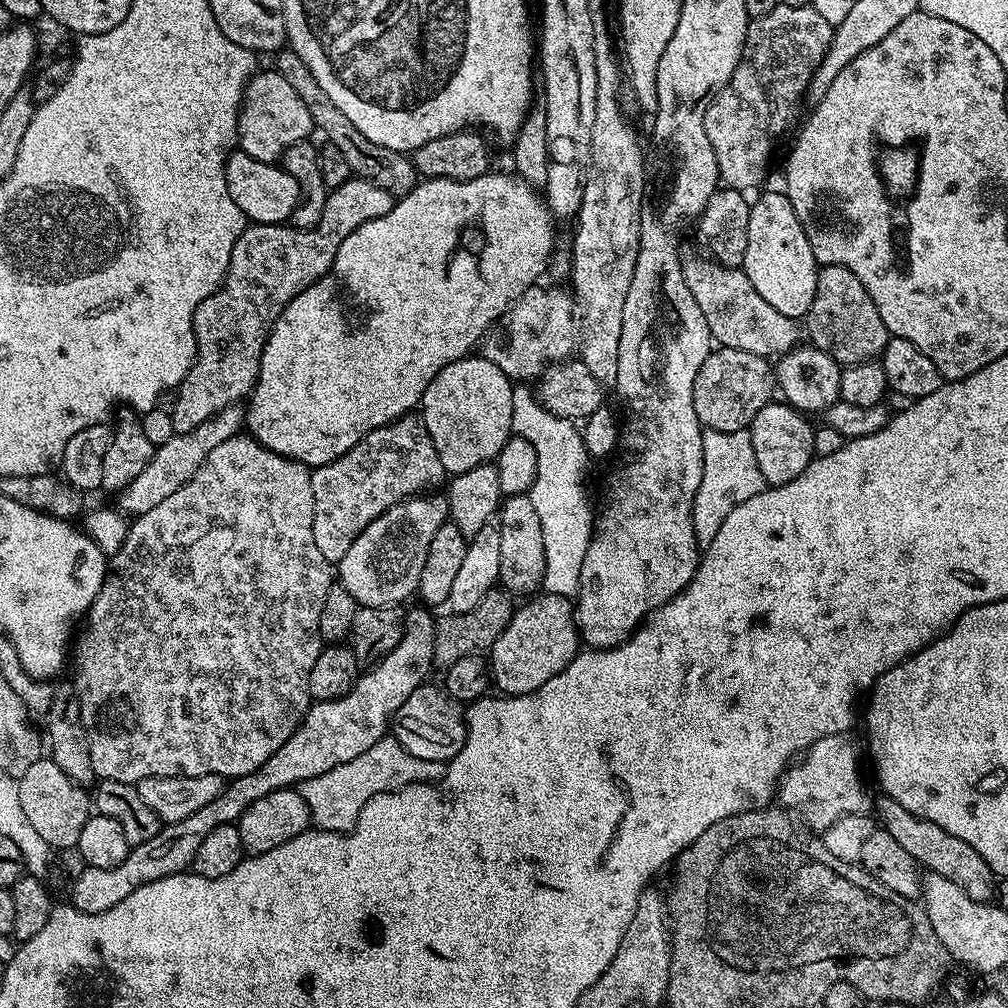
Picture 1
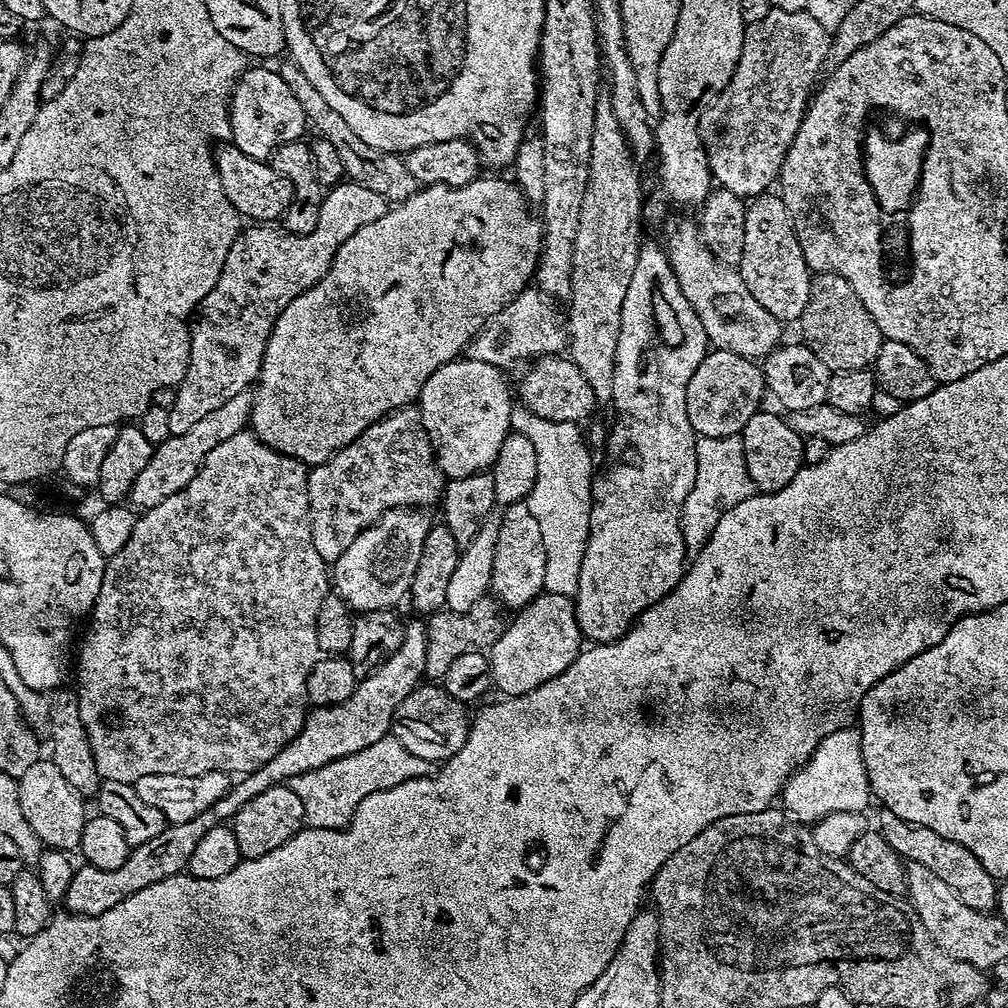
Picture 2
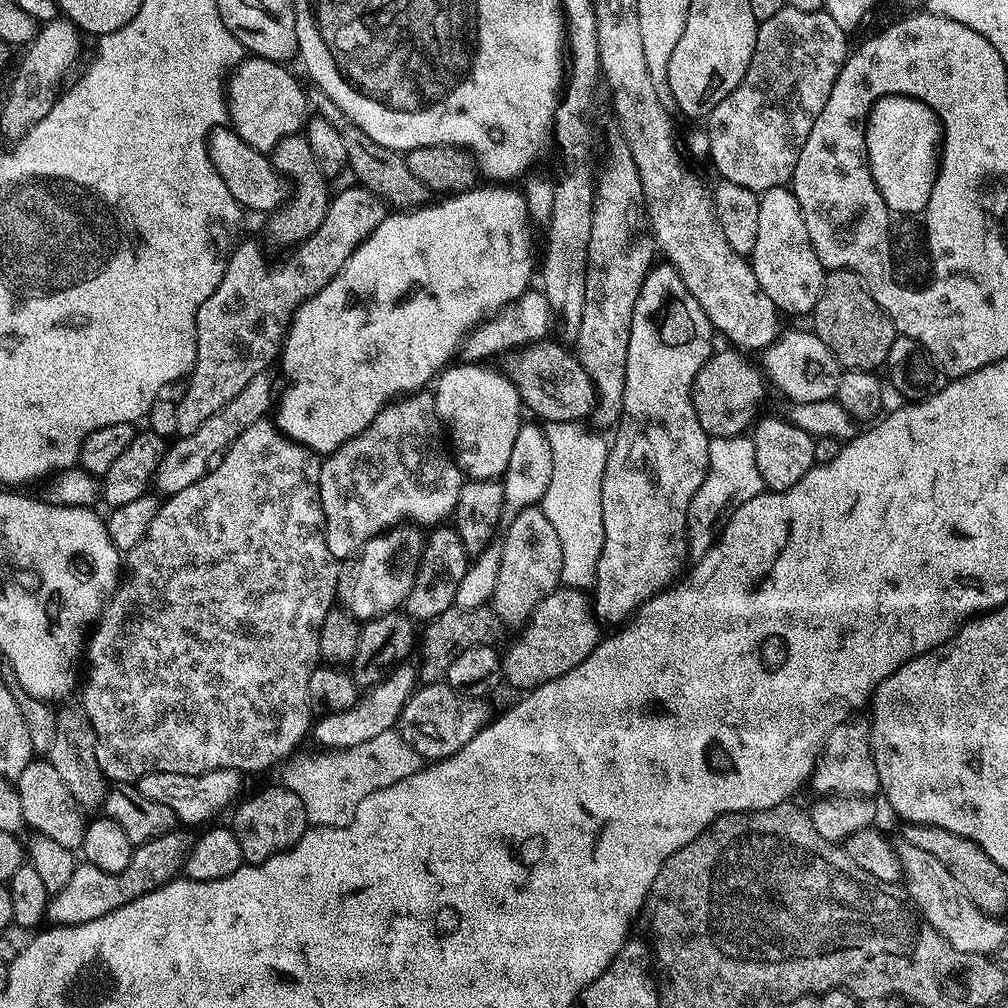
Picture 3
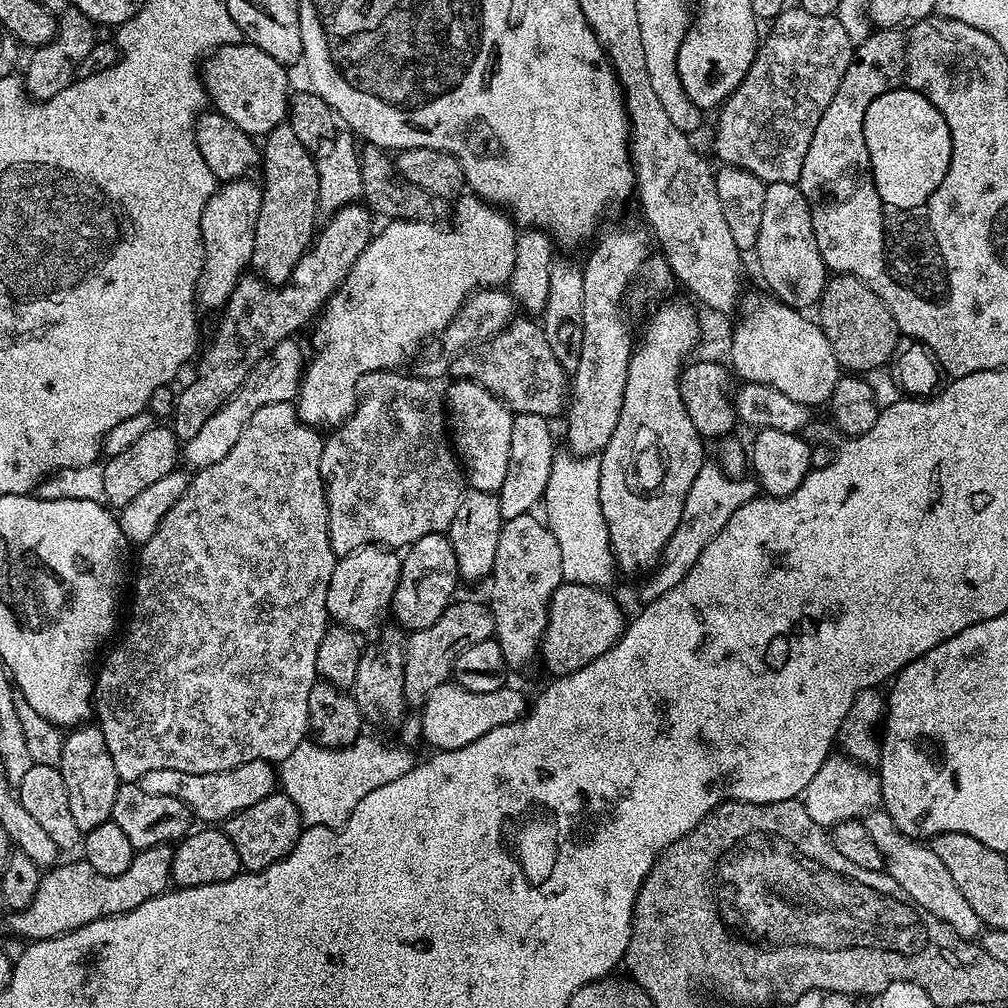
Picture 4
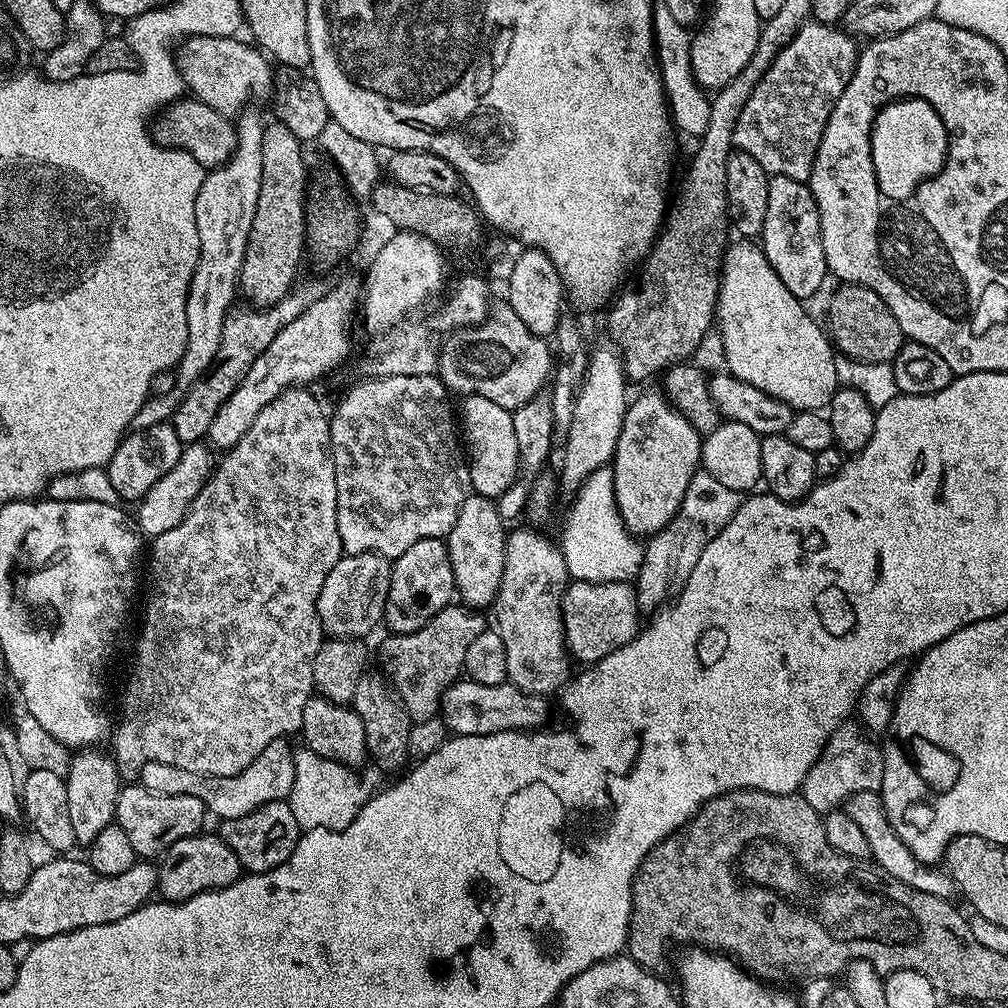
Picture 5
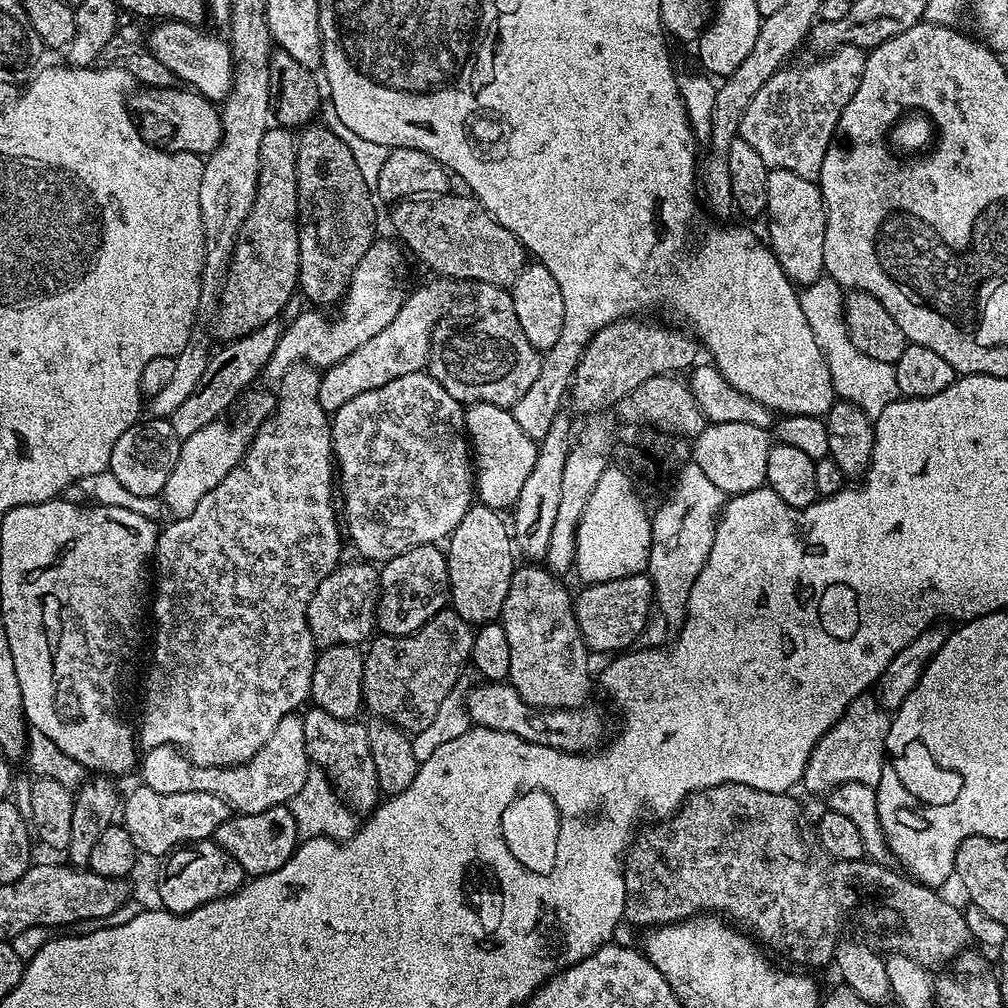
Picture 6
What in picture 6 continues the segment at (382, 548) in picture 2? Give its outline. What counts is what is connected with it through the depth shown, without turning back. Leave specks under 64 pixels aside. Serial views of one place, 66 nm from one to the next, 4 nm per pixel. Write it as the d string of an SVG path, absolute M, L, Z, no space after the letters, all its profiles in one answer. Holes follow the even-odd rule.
M341 563L329 576L322 578L322 582L318 582L314 594L308 600L308 625L312 639L317 645L360 646L373 635L376 623L376 598L380 591L380 573L375 563L359 563Z

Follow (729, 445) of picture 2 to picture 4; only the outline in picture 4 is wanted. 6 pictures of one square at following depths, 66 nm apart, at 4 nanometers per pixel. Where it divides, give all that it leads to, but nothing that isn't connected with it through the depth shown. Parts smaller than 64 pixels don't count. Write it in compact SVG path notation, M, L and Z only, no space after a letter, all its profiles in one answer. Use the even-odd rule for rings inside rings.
M704 463L702 470L698 470L698 478L694 478L694 486L690 486L690 494L686 494L678 530L670 534L670 542L666 542L658 563L647 573L648 581L640 588L641 601L656 600L662 594L666 594L666 590L674 590L674 586L678 586L678 582L686 578L690 566L698 562L698 554L702 554L702 550L706 550L708 543L720 533L722 526L730 522L734 510L756 499L757 485L751 479L746 479L729 476L719 463Z

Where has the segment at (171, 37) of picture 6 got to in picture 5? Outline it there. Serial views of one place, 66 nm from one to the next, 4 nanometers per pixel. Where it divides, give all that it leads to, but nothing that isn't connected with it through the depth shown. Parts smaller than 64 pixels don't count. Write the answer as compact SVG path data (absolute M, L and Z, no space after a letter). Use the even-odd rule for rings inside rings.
M190 36L181 39L174 55L185 89L195 99L206 102L206 106L214 106L218 114L229 118L245 111L252 95L268 96L274 88L273 65L259 47L248 44L231 36Z

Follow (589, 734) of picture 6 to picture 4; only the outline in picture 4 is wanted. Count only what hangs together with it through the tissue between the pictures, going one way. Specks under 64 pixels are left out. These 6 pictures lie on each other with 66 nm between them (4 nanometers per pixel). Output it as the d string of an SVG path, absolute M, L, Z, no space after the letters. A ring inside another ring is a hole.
M447 682L431 690L419 713L418 724L428 724L428 728L424 732L430 732L430 726L434 726L430 734L436 734L434 736L436 740L431 747L449 752L454 750L454 746L461 748L482 738L482 734L486 734L498 726L506 726L516 720L524 719L529 708L529 701L524 701L523 694L511 686L490 690L490 694L474 694L463 688L461 684Z

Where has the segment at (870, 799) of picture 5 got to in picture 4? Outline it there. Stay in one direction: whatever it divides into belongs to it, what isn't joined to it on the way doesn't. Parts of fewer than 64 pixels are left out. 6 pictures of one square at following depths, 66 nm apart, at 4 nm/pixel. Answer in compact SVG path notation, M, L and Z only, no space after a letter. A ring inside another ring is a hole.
M872 810L863 817L862 823L866 826L866 834L870 834L874 846L884 859L884 871L898 886L902 886L905 897L911 900L917 908L928 912L934 918L948 924L957 936L964 939L975 939L982 930L980 919L974 914L970 902L954 886L954 878L950 878L950 870L942 866L942 858L934 854L934 850L919 839L913 838L900 831L900 827L890 818L890 814L883 810Z

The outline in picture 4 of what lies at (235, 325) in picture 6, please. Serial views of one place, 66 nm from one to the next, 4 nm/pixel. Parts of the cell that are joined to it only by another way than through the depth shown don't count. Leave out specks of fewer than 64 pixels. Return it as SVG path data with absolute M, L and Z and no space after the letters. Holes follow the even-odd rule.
M288 122L279 124L262 140L264 184L254 230L251 267L266 284L279 286L292 279L294 266L304 257L318 232L318 170L316 157L294 134Z

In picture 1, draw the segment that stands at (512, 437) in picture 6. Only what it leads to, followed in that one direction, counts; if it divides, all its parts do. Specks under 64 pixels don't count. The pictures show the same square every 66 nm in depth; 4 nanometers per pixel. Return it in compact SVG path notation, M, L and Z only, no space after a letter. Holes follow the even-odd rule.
M469 355L467 358L456 361L451 368L443 368L430 382L422 401L422 423L428 433L432 435L433 442L440 452L442 466L445 473L459 474L466 470L474 470L474 466L487 464L499 457L500 451L511 440L514 433L512 430L512 390L513 381L509 380L493 360L483 355Z

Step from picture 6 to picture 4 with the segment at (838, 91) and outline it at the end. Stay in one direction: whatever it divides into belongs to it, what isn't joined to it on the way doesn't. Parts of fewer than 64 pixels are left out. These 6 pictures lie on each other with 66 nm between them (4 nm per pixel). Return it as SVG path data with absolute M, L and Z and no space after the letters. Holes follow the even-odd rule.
M797 6L785 7L771 21L768 37L756 49L756 57L742 82L720 105L716 120L716 156L721 165L741 168L754 174L765 184L786 182L796 184L802 174L802 162L806 162L806 150L810 150L810 138L818 126L818 118L826 114L830 98L838 94L842 78L852 61L852 46L845 27L836 15L818 17Z

